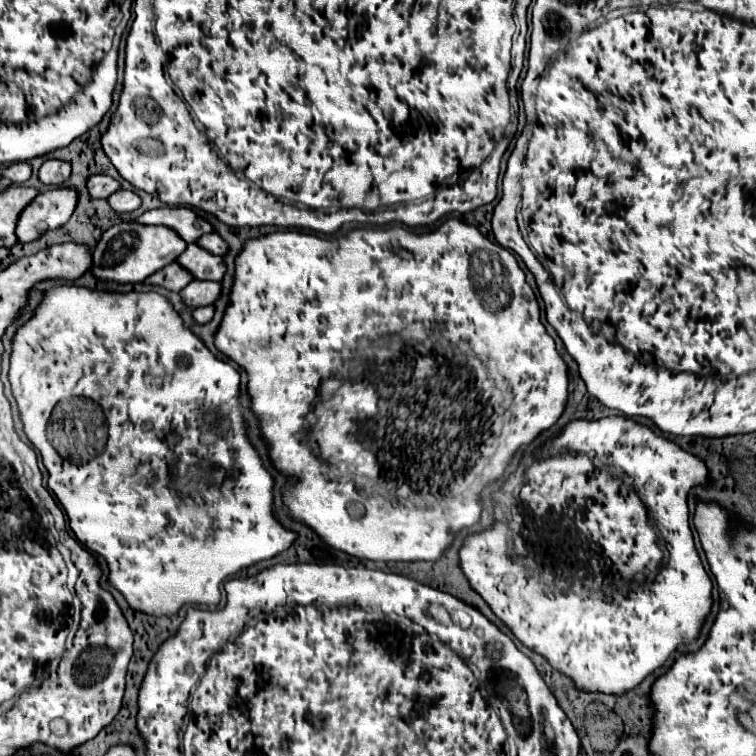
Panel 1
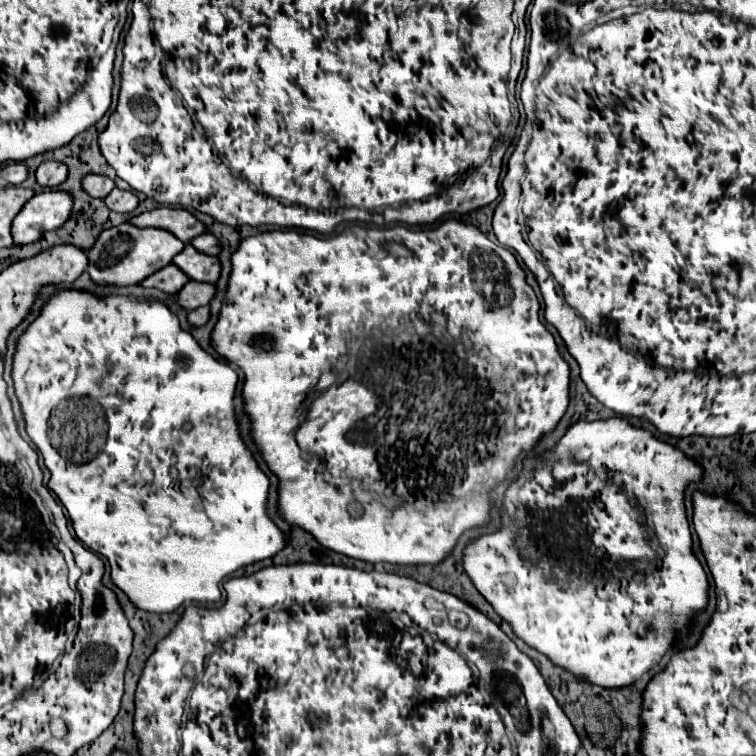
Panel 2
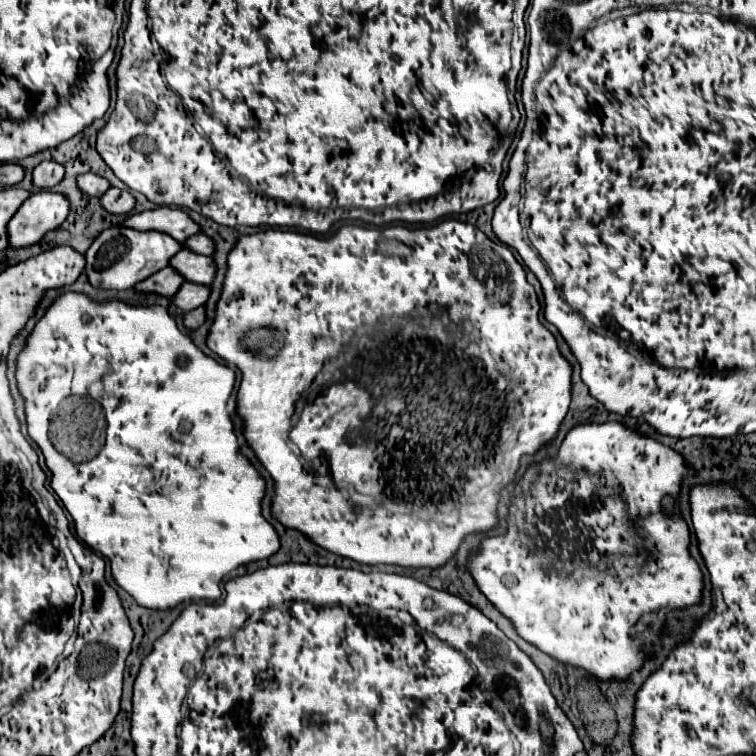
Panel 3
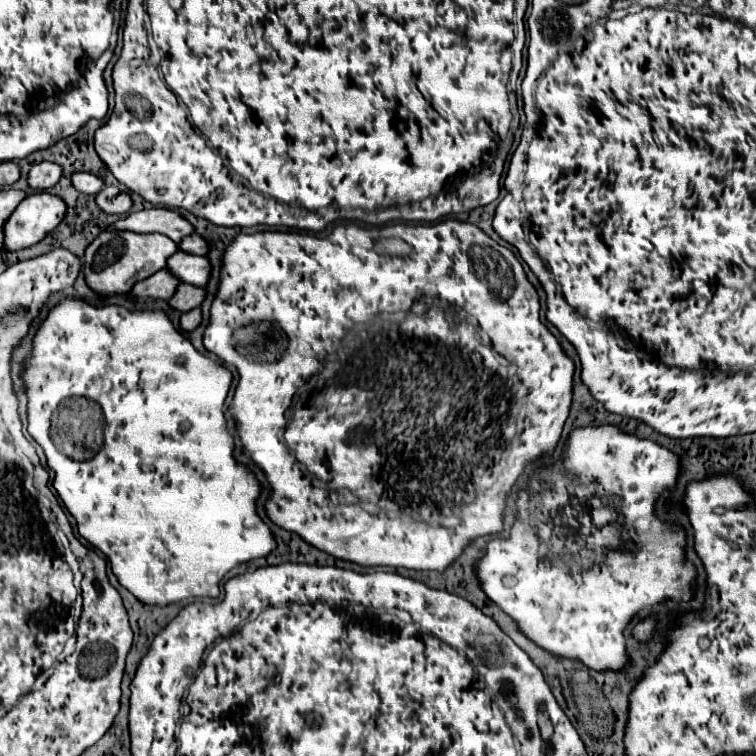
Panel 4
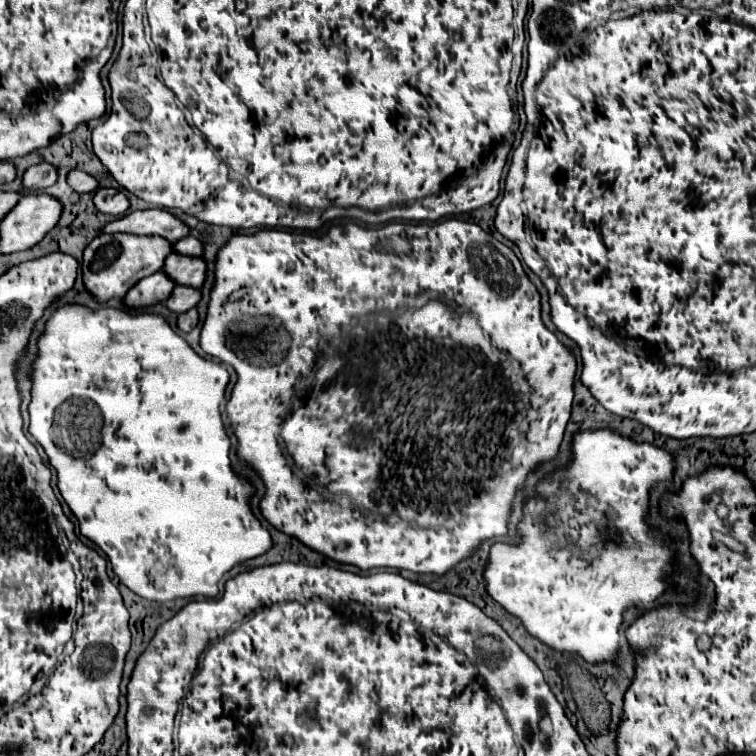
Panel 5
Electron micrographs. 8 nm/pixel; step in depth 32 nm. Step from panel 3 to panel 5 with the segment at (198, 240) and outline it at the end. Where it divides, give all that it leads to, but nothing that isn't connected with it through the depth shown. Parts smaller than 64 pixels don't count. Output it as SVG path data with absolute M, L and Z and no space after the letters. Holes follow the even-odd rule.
M186 236L172 244L172 252L182 256L200 256L200 242L194 236Z

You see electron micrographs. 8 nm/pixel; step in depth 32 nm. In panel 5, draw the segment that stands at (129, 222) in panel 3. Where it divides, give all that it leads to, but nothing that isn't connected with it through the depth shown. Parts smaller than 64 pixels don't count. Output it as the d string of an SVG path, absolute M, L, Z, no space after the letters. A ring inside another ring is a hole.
M136 210L114 222L108 222L100 232L104 234L136 234L136 236L162 236L170 242L176 242L188 236L188 226L174 218L166 210Z

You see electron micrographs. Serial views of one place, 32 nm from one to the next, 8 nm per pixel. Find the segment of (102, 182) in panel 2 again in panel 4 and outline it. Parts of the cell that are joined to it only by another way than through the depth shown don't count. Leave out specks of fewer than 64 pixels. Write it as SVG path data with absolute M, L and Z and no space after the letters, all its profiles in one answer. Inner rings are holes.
M74 172L72 174L72 186L78 192L90 194L94 196L94 192L100 192L100 188L104 188L104 182L100 178L96 178L94 174L86 174L86 172Z

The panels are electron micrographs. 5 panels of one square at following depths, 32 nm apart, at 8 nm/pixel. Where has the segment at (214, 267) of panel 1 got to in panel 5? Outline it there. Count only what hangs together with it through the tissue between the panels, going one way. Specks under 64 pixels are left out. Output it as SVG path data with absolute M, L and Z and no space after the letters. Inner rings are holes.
M168 256L168 260L162 266L162 272L174 282L174 284L182 284L182 286L192 286L192 288L200 288L204 284L204 272L206 272L206 264L200 258L192 258L192 256Z

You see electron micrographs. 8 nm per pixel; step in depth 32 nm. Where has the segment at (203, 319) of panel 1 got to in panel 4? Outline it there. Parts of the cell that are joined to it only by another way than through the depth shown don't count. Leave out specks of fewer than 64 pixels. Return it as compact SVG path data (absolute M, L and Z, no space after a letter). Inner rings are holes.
M192 308L190 312L186 312L186 314L180 316L180 328L182 328L184 332L192 332L192 330L200 324L200 320L202 320L200 308Z

